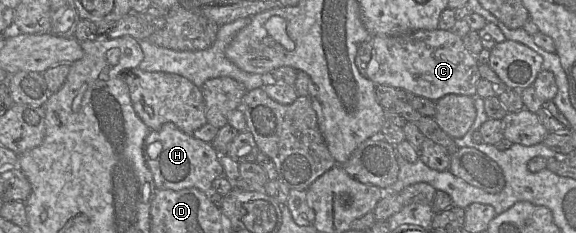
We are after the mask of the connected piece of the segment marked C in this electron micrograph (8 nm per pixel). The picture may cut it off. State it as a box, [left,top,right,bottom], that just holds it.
[355,28,481,102]

